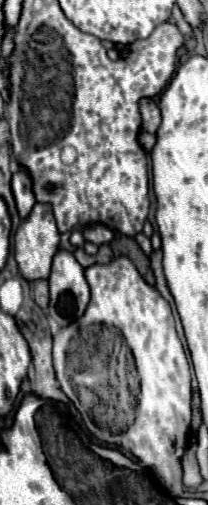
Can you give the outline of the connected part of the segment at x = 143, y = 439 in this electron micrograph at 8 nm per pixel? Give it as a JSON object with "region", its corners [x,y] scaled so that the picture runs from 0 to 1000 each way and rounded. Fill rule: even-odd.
{"region":[[[558,509],[510,525],[423,529],[413,552],[442,588],[375,644],[399,650],[442,640],[500,640],[567,648],[635,691],[673,747],[663,818],[625,850],[606,850],[606,857],[471,850],[471,869],[625,893],[702,925],[731,925],[788,949],[798,964],[827,964],[846,952],[875,952],[865,913],[904,889],[923,830],[918,731],[846,659],[827,612],[808,596],[673,549],[615,509]]]}

